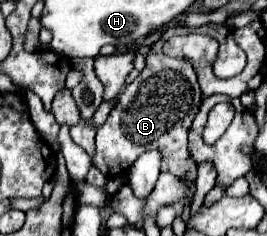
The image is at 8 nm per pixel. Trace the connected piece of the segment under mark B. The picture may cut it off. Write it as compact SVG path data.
M183 26L165 30L165 34L161 34L161 38L151 46L145 58L145 68L131 84L125 86L125 92L115 102L107 122L99 128L97 152L93 162L105 176L117 176L129 170L129 166L137 160L137 156L141 156L141 152L157 148L163 154L167 172L185 178L189 184L195 186L197 164L189 156L187 134L195 114L199 112L203 94L197 84L193 66L187 60L169 58L161 50L165 40L177 34L183 34Z

